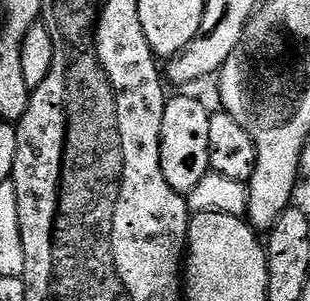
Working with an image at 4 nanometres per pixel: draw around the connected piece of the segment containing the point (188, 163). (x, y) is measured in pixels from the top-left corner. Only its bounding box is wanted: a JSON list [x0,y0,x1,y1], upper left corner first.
[161,92,211,196]

